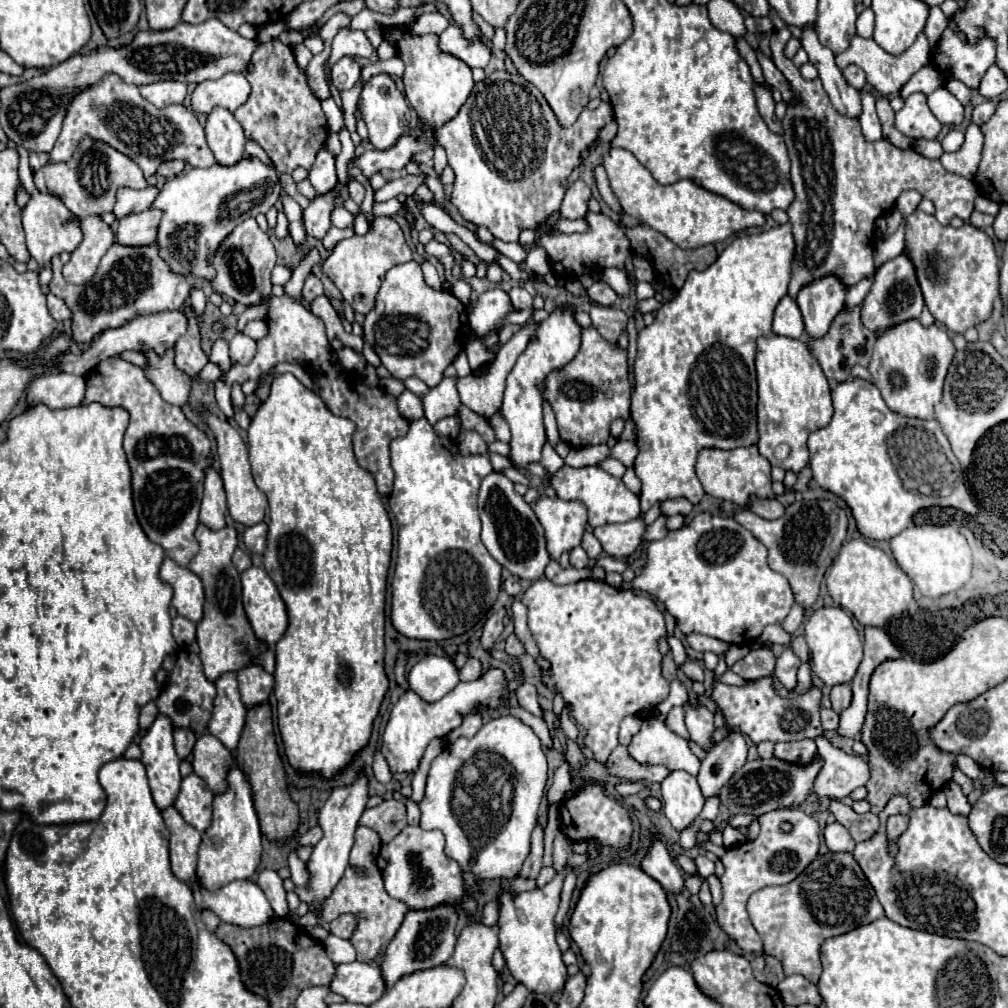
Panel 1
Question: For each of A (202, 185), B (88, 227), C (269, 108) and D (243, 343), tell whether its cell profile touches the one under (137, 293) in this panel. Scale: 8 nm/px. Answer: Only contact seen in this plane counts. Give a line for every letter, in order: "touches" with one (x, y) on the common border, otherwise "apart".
A: touches (168, 265)
B: touches (93, 274)
C: apart
D: apart

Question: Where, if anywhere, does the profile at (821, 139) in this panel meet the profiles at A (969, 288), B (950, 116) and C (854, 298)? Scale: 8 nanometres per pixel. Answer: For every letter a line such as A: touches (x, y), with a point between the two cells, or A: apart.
A: touches (939, 221)
B: apart
C: touches (859, 282)

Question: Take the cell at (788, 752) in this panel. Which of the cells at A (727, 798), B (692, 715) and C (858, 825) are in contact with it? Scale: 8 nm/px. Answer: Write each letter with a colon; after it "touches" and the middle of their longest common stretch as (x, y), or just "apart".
A: touches (793, 762)
B: apart
C: apart

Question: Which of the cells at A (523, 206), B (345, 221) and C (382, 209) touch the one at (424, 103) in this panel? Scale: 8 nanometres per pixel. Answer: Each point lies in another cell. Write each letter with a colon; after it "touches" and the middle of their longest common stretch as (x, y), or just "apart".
A: touches (459, 109)
B: apart
C: apart

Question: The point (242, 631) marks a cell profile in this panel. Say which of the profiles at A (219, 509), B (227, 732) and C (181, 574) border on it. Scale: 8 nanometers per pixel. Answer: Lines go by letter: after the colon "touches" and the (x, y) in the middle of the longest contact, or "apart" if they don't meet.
A: touches (211, 529)
B: touches (223, 674)
C: touches (203, 591)

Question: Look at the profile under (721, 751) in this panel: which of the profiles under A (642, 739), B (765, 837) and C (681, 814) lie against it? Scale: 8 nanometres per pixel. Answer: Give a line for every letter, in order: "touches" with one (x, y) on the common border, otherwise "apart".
A: touches (699, 768)
B: apart
C: touches (700, 787)

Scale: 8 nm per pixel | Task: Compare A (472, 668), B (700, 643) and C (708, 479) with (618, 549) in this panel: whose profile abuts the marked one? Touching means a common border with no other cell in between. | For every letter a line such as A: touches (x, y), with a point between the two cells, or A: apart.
A: apart
B: apart
C: apart

